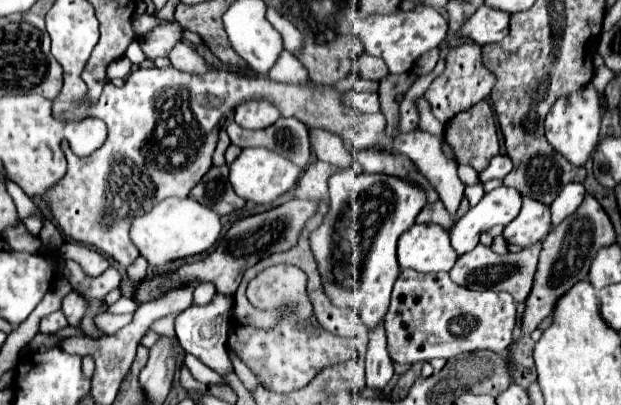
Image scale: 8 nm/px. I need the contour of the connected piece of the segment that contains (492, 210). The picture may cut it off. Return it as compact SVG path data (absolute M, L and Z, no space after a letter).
M500 186L490 194L484 194L484 198L474 208L470 208L470 212L460 218L460 222L456 222L450 230L452 248L456 250L456 254L462 256L470 252L478 245L480 234L494 224L510 224L518 216L520 206L522 196L516 188Z

